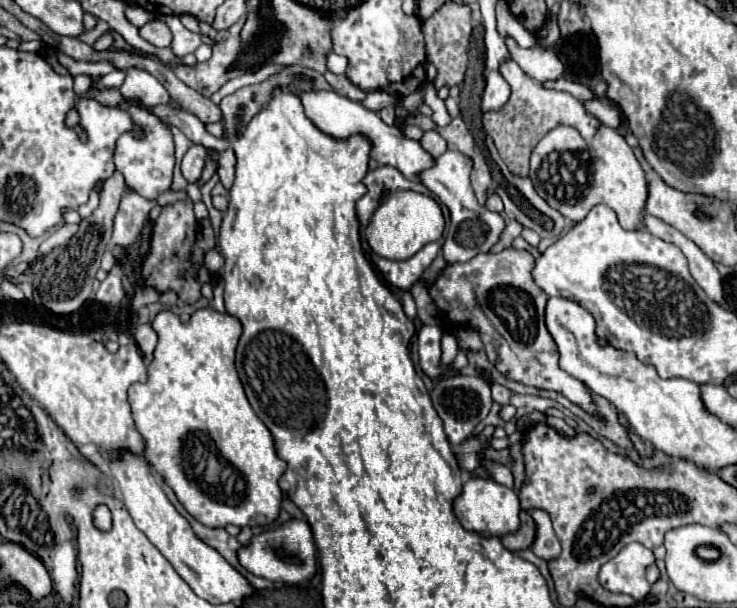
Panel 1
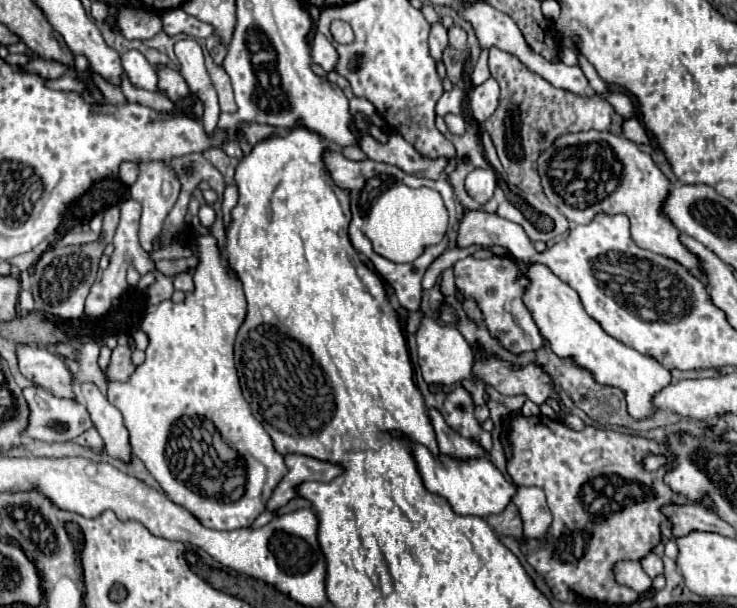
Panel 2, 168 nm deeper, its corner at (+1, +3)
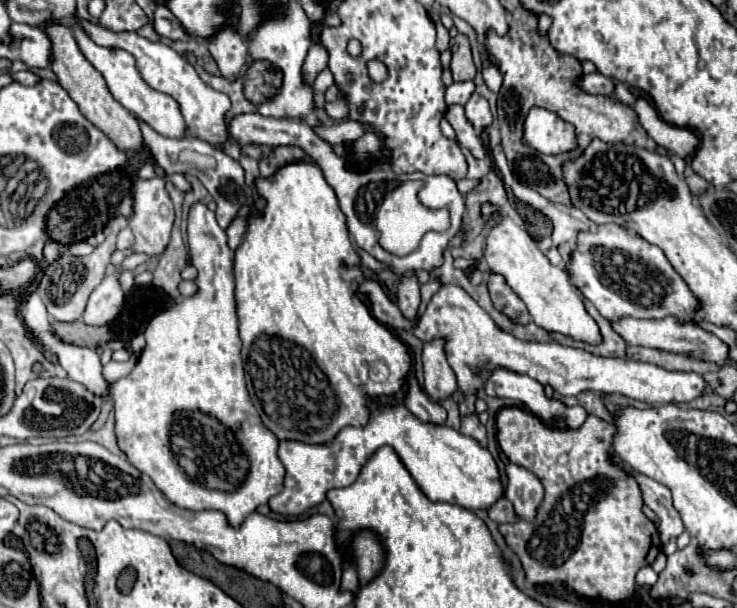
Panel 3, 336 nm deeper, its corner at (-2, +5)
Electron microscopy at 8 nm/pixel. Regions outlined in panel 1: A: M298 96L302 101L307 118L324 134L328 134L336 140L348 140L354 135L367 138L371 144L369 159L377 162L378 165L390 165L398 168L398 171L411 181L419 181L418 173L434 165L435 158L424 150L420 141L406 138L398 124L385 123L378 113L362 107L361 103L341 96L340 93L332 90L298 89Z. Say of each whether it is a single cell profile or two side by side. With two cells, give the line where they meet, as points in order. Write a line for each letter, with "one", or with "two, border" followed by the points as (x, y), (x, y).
A: one

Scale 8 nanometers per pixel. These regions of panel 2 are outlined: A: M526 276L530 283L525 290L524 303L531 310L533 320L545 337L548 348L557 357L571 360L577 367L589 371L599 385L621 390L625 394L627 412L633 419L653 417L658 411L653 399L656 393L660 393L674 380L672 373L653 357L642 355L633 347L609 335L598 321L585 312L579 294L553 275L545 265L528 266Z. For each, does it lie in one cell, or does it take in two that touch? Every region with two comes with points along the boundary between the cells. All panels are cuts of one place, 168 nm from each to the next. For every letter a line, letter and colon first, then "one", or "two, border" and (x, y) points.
A: one

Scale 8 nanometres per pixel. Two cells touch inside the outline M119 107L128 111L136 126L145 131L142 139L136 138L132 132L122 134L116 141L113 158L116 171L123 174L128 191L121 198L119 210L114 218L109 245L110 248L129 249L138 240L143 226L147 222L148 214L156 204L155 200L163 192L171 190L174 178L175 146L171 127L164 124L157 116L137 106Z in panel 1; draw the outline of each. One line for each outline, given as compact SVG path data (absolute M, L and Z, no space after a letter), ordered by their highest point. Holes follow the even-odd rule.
M129 105L119 107L128 111L136 126L144 129L145 135L138 139L132 132L122 134L116 141L113 164L116 171L123 174L129 191L137 192L146 200L155 201L163 192L171 190L173 183L175 146L171 127L143 108Z
M128 190L122 196L119 210L114 218L113 232L109 241L110 248L129 249L138 240L147 222L148 214L155 204L155 201L146 200L137 192Z

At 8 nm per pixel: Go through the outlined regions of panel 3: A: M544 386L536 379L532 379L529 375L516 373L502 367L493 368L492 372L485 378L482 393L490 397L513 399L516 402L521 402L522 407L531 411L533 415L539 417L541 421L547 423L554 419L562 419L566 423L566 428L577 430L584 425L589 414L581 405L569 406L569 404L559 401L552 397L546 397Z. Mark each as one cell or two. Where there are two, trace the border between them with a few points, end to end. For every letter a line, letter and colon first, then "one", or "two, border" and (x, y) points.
A: one

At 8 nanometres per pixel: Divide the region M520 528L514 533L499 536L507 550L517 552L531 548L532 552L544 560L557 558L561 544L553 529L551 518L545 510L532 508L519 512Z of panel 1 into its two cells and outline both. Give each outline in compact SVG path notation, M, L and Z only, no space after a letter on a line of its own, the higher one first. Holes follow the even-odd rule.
M532 508L527 512L536 526L532 552L546 561L557 558L561 552L561 544L555 534L549 514L540 508Z
M527 510L519 512L520 528L514 533L499 536L500 542L507 550L517 552L525 548L531 548L536 536L536 526Z

